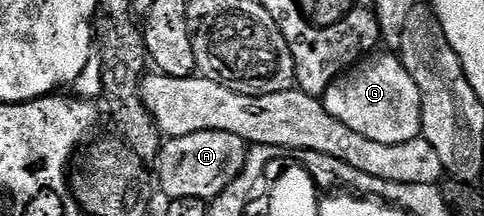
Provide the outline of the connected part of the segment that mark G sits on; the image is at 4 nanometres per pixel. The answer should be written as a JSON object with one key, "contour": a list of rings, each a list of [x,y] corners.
{"contour":[[[384,52],[388,54],[373,53],[371,56],[365,57],[359,64],[351,67],[347,72],[340,75],[335,82],[330,83],[326,88],[326,92],[322,96],[322,101],[326,112],[330,112],[330,116],[334,116],[334,120],[342,120],[342,124],[346,124],[346,128],[350,128],[350,132],[358,132],[358,136],[366,136],[366,140],[378,140],[378,144],[406,144],[406,140],[414,140],[421,137],[422,131],[422,96],[418,84],[414,84],[414,76],[410,76],[410,72],[406,72],[404,63],[399,57],[392,52]]]}

